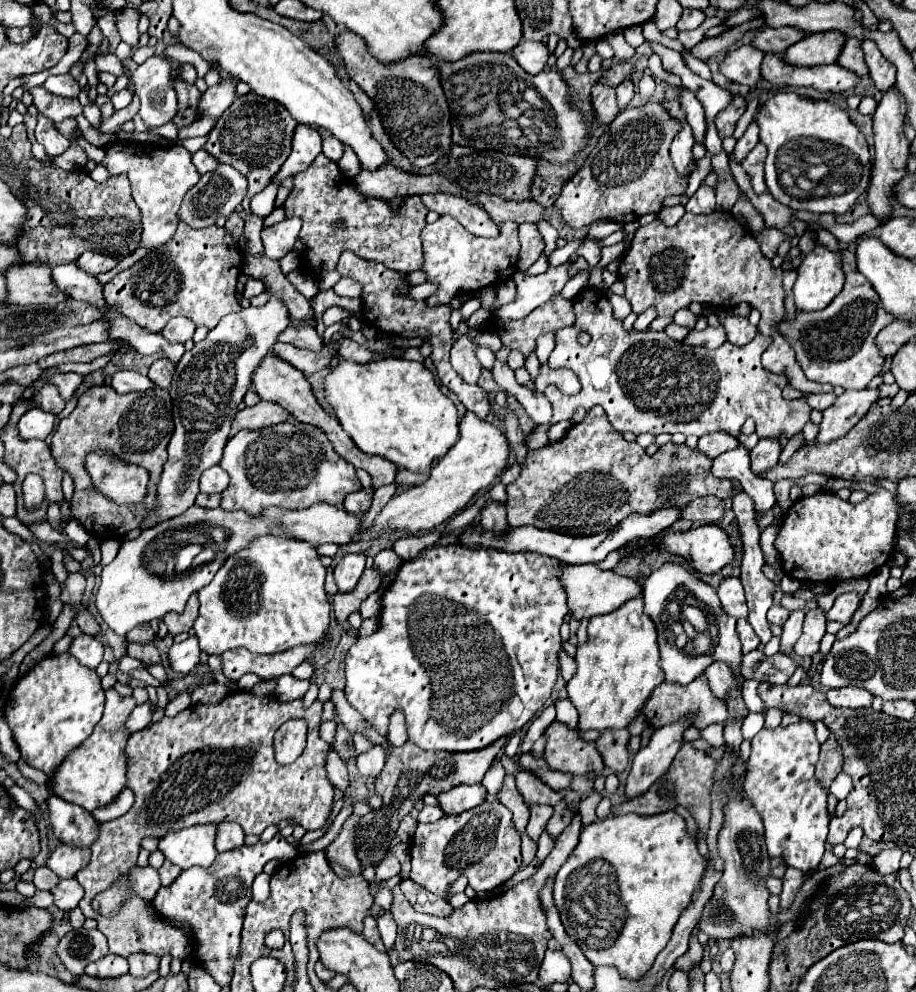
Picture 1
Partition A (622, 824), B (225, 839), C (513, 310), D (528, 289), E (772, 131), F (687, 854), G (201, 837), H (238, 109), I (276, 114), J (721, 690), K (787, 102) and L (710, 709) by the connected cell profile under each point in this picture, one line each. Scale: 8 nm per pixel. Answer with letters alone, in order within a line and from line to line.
A F
B
C D
E K
G
H I
J
L

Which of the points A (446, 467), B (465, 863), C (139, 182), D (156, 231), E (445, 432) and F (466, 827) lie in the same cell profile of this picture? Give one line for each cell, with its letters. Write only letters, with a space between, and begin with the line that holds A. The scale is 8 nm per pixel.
A
B F
C D
E

